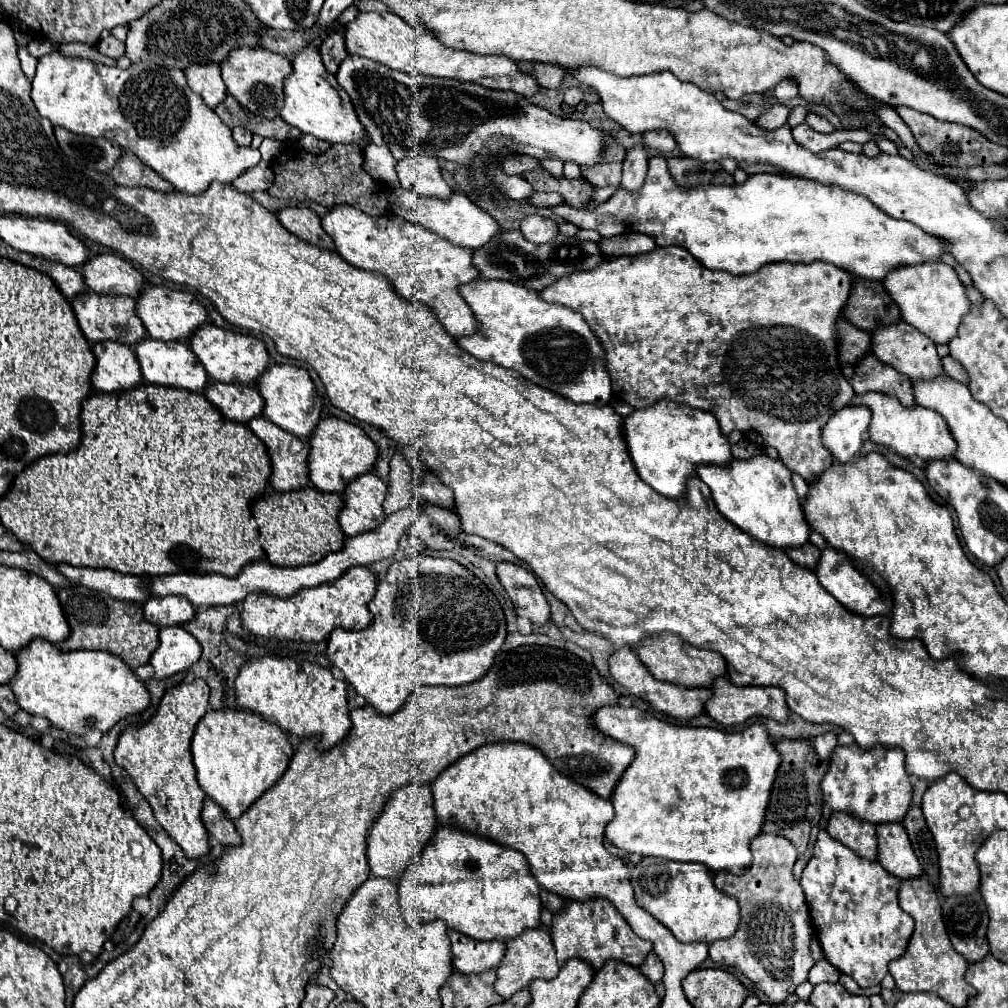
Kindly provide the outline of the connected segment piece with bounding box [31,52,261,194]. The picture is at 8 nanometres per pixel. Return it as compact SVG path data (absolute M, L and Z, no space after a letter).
M51 52L39 58L31 98L39 114L53 126L117 142L185 194L203 194L213 180L231 184L239 174L259 164L259 150L235 144L231 128L211 108L203 106L179 68L161 68L161 84L159 70L151 68L161 66L133 62L123 70Z

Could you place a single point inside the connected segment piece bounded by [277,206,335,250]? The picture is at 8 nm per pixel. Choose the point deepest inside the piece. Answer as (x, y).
(302, 222)

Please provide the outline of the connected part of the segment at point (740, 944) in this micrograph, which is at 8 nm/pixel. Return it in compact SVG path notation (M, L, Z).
M761 834L751 842L751 852L753 866L745 874L715 874L715 886L739 902L741 920L731 938L709 944L709 956L715 962L735 966L759 986L771 1004L781 1004L807 980L807 974L815 964L811 956L815 932L811 928L803 888L793 878L793 864L799 856L793 842L783 836Z

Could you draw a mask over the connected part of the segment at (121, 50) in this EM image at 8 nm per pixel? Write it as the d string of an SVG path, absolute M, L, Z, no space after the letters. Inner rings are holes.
M105 36L97 42L97 50L109 58L121 58L125 54L125 42L117 40L115 36Z

